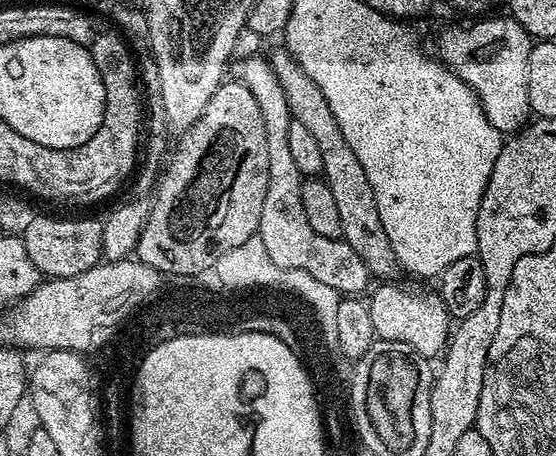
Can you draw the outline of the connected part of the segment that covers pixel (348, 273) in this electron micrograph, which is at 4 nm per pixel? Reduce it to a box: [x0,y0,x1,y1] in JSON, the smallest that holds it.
[239,58,370,296]

